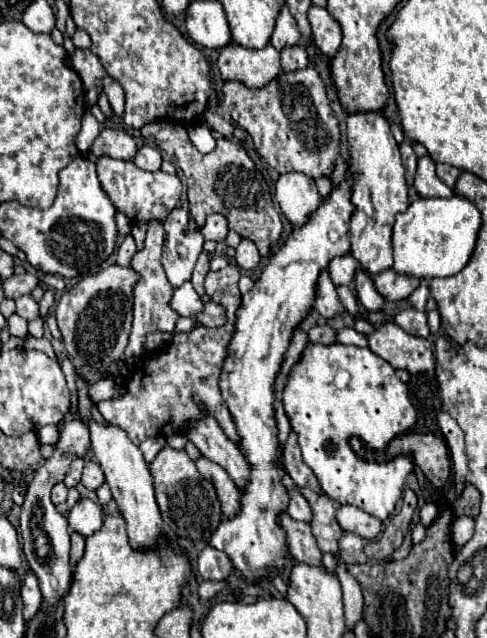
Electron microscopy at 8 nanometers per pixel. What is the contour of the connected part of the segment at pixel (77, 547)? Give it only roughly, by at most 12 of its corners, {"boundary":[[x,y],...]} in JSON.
{"boundary":[[71,534],[71,564],[81,560],[85,538]]}

